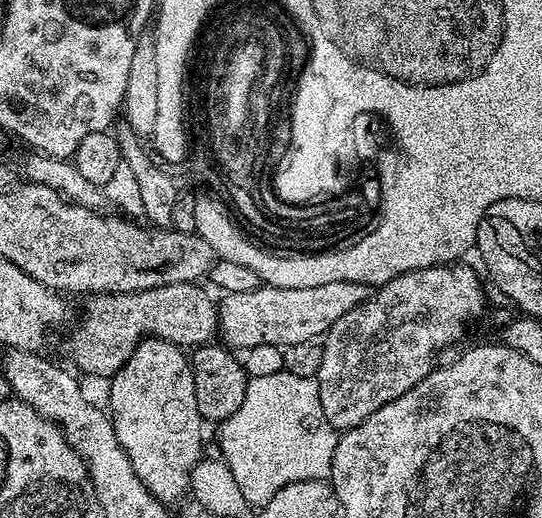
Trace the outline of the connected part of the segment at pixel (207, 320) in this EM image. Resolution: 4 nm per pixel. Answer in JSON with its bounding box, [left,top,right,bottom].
[63,283,219,376]

